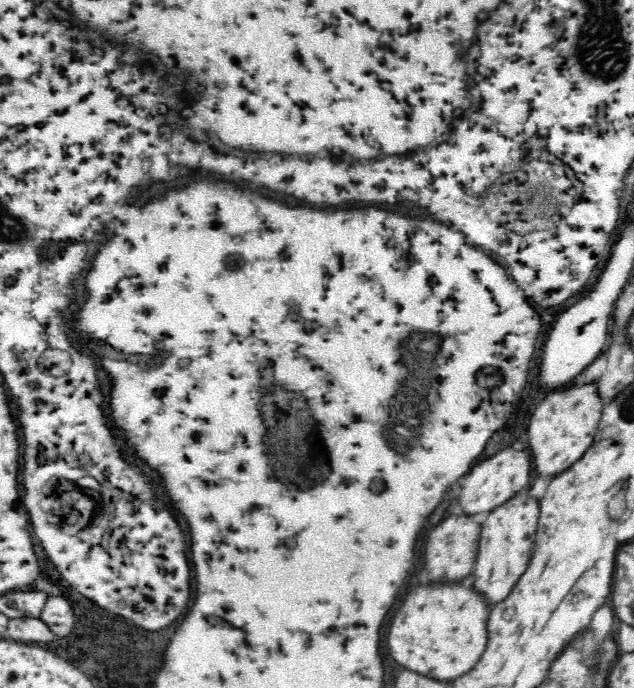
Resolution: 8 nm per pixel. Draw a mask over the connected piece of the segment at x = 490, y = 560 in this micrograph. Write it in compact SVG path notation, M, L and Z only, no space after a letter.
M518 492L508 502L489 512L490 516L482 524L478 558L476 558L476 590L486 596L490 604L502 602L512 592L512 588L528 568L529 559L535 547L535 533L539 521L539 500L526 492Z

